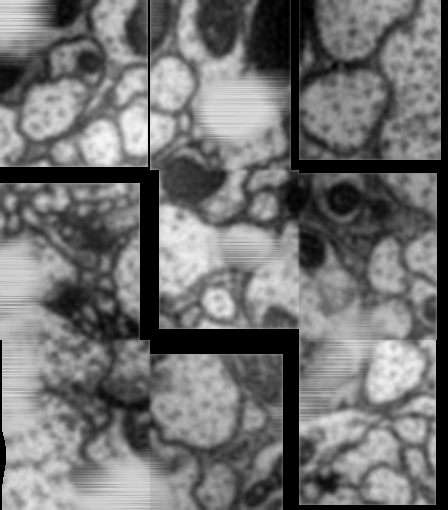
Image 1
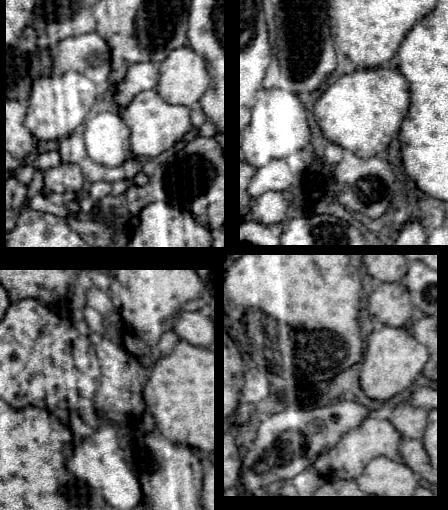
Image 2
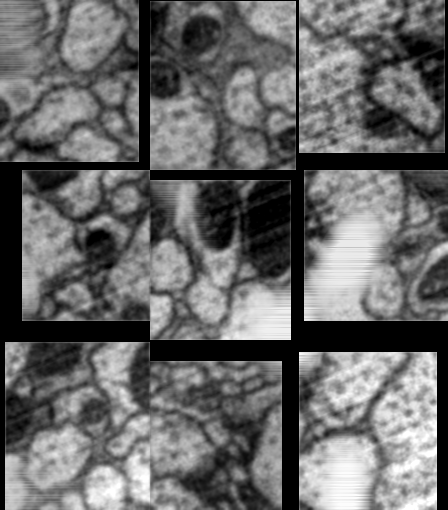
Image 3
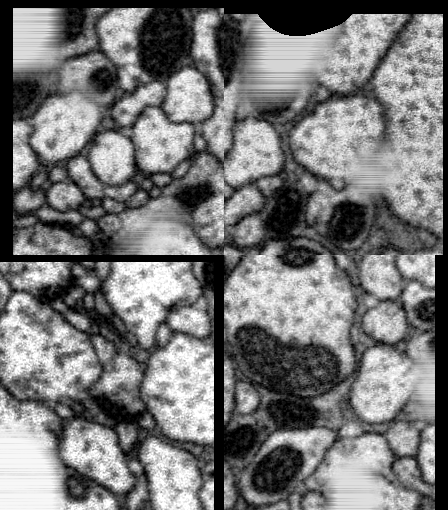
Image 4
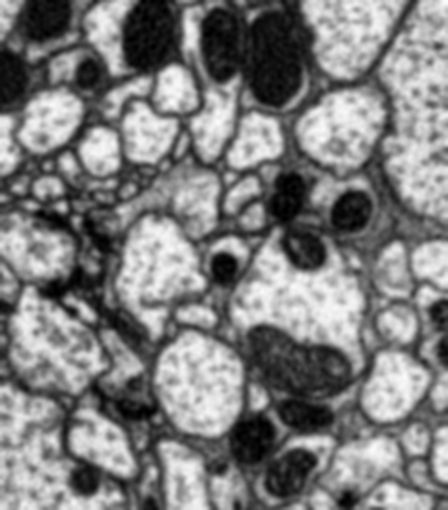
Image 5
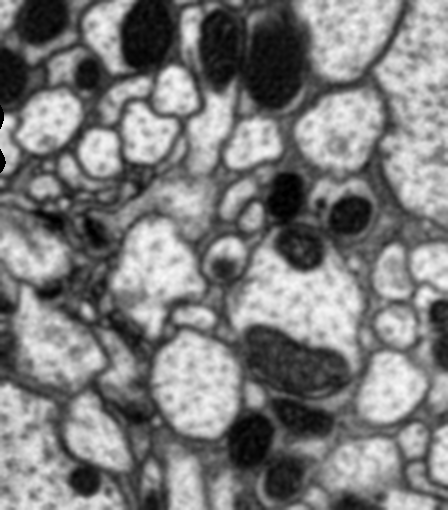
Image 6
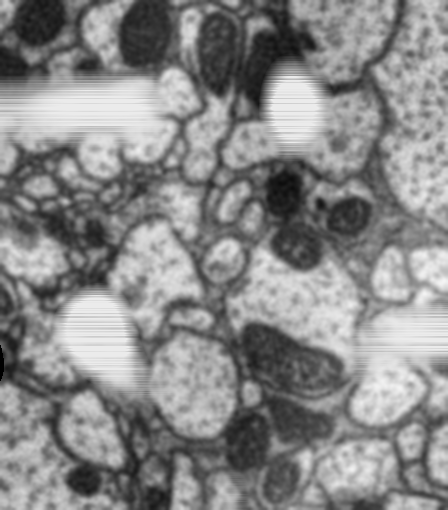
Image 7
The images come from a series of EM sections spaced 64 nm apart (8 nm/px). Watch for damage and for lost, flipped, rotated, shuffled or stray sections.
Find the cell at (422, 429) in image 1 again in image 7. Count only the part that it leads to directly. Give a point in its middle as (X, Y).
(412, 437)

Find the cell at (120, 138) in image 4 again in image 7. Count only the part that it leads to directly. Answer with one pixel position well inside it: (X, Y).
(99, 152)

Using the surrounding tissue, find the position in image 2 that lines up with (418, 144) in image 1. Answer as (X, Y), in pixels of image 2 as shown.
(441, 145)

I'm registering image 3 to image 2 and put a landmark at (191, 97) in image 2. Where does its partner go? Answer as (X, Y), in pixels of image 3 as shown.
(178, 284)

